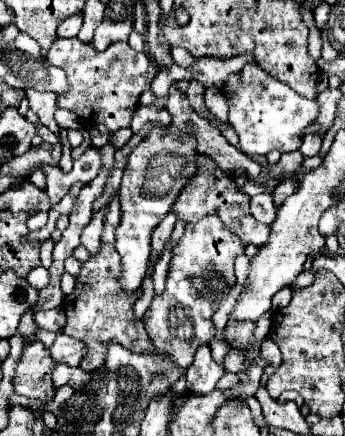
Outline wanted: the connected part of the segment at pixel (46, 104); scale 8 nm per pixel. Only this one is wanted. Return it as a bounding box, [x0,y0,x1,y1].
[26,91,60,133]

